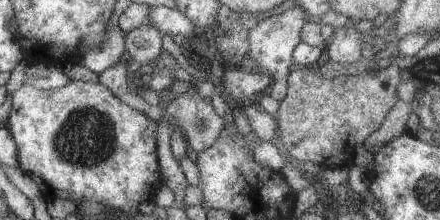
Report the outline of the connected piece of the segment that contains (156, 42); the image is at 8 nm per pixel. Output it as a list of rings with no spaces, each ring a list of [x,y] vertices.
[[[151,24],[143,25],[126,33],[127,58],[140,62],[144,68],[150,61],[156,61],[162,54],[163,35]]]

